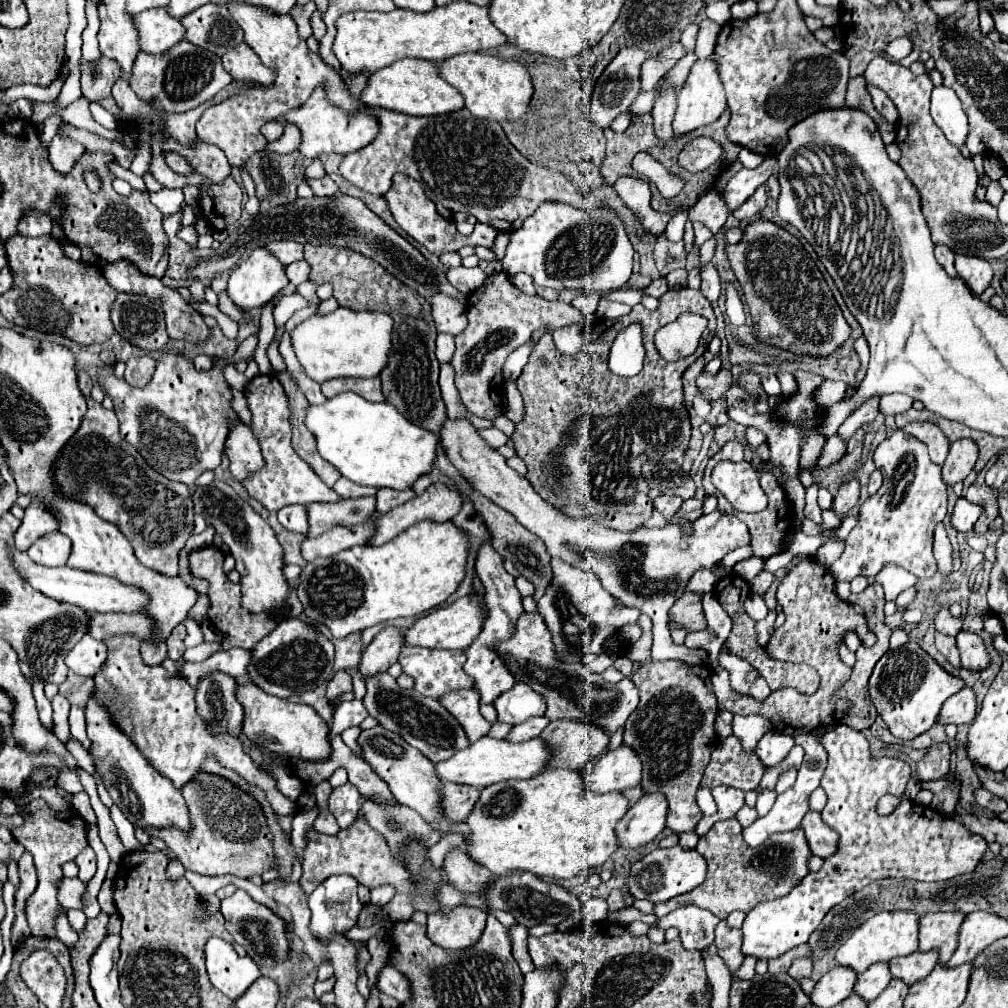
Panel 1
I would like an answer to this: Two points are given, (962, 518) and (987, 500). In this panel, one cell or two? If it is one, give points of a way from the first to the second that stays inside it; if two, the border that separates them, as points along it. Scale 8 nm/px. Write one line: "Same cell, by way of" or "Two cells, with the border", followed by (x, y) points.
Two cells, with the border (964, 496), (964, 498), (967, 499), (969, 503), (980, 505), (984, 509), (979, 519), (977, 519), (977, 522), (975, 523), (973, 530)

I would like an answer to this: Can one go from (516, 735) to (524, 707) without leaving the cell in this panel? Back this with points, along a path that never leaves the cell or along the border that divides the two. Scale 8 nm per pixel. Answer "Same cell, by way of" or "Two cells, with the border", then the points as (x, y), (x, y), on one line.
Two cells, with the border (512, 726), (518, 725), (519, 723), (524, 723), (525, 721), (532, 719), (533, 717), (543, 716), (545, 714)

